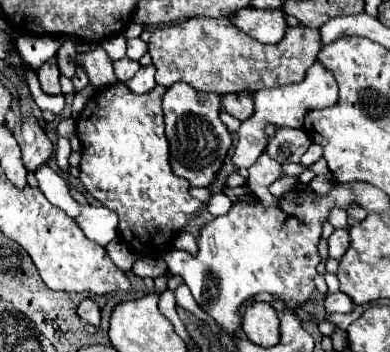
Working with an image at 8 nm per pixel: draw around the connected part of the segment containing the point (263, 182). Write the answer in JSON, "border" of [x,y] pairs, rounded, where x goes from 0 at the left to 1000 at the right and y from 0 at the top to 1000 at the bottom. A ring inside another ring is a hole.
{"border":[[[669,440],[659,452],[654,469],[638,474],[638,537],[664,560],[664,577],[674,577],[679,588],[700,582],[700,560],[690,548],[690,526],[700,514],[710,514],[721,503],[721,469],[700,452],[690,452],[690,440]]]}

